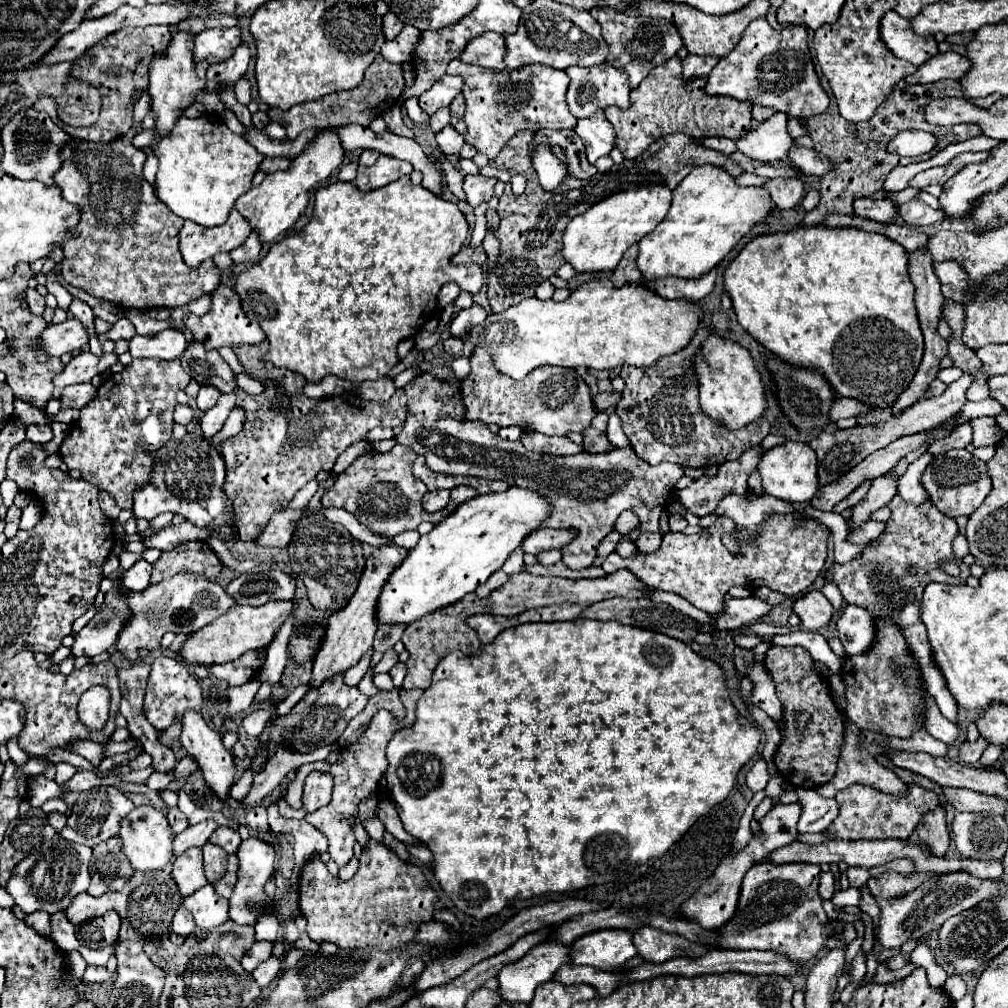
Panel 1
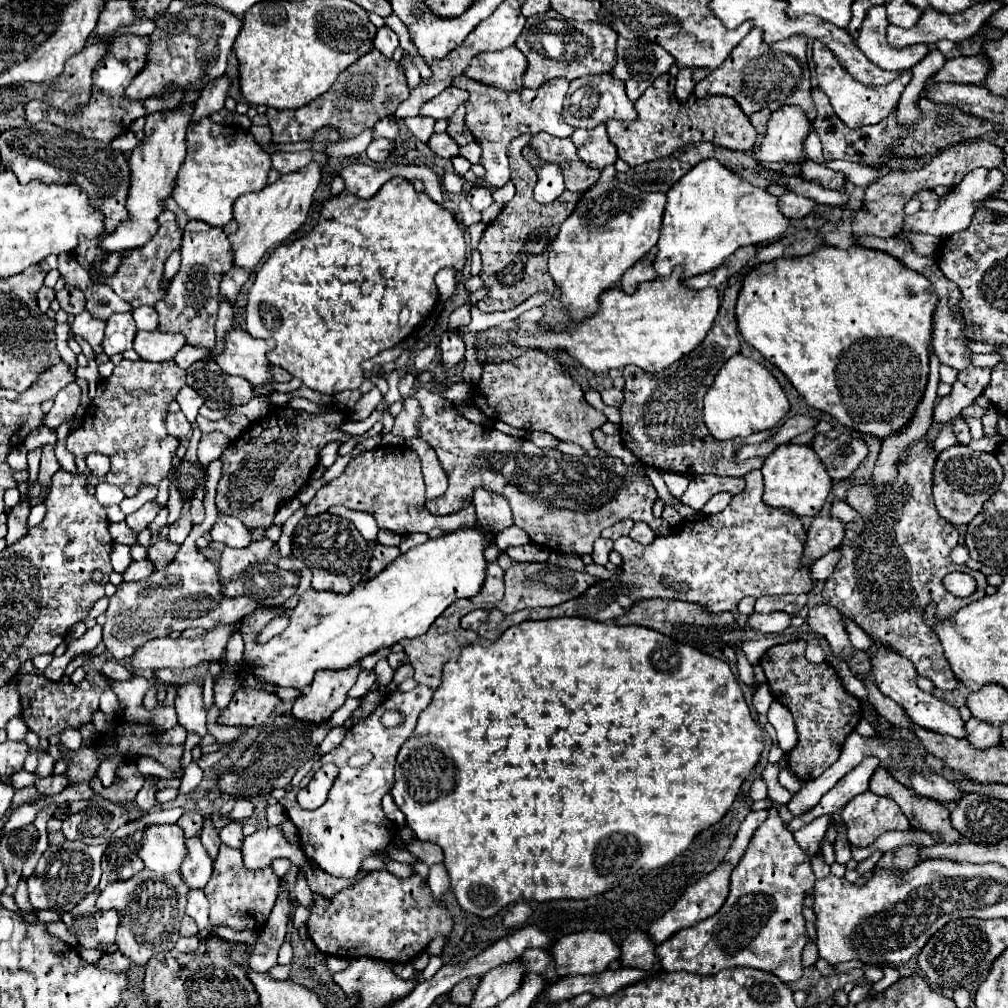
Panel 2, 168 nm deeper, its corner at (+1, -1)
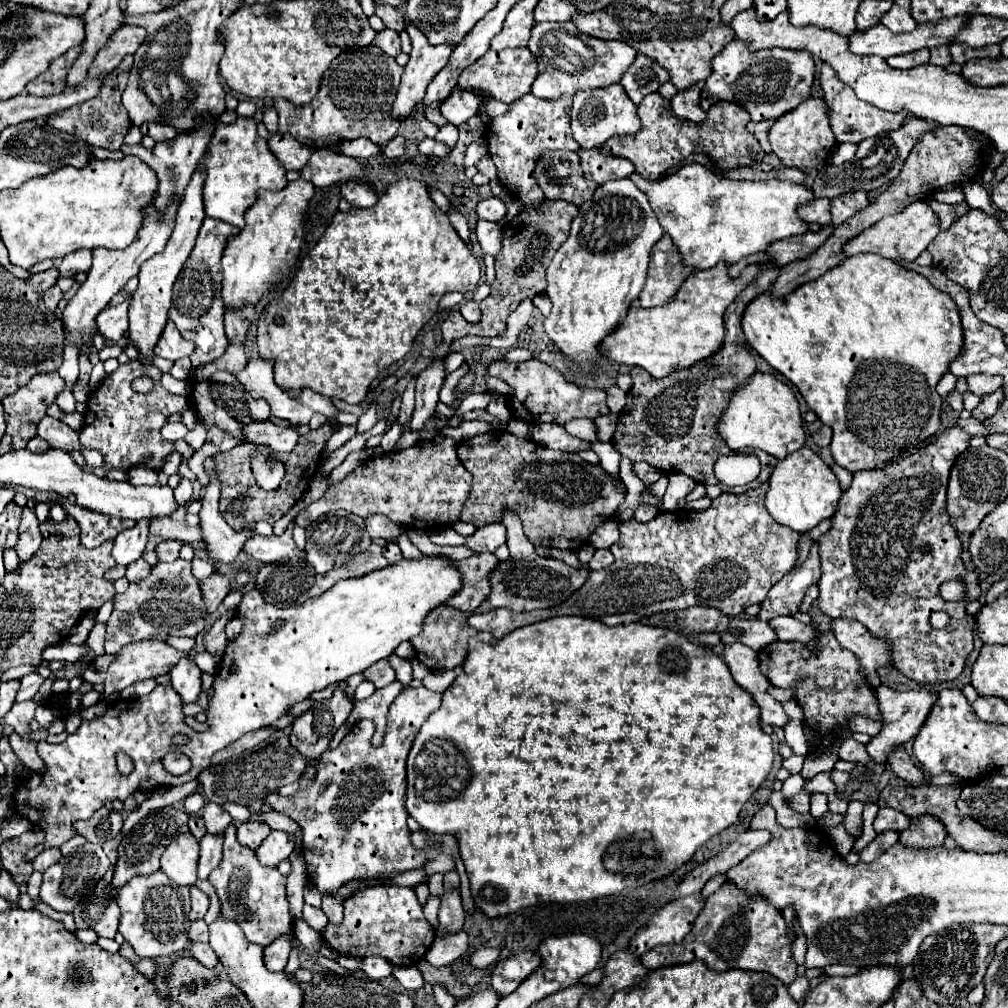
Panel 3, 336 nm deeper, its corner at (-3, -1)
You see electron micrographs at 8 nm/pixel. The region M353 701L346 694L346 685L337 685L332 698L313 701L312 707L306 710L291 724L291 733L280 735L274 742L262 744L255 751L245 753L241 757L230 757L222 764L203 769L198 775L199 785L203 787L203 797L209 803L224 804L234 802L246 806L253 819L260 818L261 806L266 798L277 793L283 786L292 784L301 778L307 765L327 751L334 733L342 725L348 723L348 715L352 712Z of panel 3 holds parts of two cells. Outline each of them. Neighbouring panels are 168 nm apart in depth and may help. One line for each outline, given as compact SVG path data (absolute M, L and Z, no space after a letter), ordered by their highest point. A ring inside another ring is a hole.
M337 685L332 698L327 700L313 701L312 707L306 710L294 720L291 724L290 742L295 750L305 757L309 762L317 759L327 751L327 747L334 736L334 733L342 725L348 723L348 715L352 712L353 701L346 694L346 685Z
M284 734L274 742L262 744L255 751L245 753L241 757L230 757L222 764L203 769L203 772L198 775L198 782L203 787L203 797L207 802L221 805L225 802L234 802L246 806L251 817L258 819L266 798L277 793L283 786L299 780L309 764L309 761L295 750L290 738Z

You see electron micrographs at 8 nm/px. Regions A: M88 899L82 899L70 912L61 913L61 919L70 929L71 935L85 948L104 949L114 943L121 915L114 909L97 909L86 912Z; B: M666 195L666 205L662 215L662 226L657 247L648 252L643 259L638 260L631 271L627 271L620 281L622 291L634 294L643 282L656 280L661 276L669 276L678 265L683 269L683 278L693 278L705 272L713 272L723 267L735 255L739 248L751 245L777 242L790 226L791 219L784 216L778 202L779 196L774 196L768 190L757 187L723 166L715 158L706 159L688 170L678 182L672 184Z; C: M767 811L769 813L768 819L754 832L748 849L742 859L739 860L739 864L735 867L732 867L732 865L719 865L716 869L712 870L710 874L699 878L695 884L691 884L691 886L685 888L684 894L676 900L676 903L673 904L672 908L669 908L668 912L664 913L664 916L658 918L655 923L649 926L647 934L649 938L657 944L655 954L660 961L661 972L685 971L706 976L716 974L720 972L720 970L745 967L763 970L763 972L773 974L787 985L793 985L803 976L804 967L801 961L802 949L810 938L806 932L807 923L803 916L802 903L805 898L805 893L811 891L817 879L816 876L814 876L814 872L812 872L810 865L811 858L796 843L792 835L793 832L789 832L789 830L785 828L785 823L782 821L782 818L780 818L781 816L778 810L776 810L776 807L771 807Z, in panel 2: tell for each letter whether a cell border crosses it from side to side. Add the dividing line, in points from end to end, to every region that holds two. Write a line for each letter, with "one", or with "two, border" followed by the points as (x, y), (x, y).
A: one
B: two, border (657, 247), (656, 255), (653, 259), (653, 267), (659, 276)
C: two, border (733, 867), (722, 905), (712, 915), (679, 929), (657, 944)

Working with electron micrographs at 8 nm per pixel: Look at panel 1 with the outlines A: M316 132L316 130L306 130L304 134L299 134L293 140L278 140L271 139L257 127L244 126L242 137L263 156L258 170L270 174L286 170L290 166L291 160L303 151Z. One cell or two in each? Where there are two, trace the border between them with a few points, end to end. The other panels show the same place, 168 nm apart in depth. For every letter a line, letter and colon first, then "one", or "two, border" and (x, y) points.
A: two, border (263, 158), (284, 156), (290, 160)

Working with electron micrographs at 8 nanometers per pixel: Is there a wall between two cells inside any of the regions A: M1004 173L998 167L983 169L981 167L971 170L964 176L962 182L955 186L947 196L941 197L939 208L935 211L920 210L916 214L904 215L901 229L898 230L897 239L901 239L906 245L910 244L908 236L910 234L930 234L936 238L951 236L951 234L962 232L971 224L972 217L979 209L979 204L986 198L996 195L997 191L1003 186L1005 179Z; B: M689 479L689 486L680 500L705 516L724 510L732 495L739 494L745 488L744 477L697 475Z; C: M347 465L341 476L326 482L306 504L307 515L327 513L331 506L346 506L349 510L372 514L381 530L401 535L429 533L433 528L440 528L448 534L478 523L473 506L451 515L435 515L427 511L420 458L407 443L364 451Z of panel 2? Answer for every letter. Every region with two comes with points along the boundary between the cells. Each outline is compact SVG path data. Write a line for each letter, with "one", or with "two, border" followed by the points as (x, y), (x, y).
A: one
B: two, border (731, 495), (727, 491), (718, 491), (701, 508), (701, 511)
C: one

